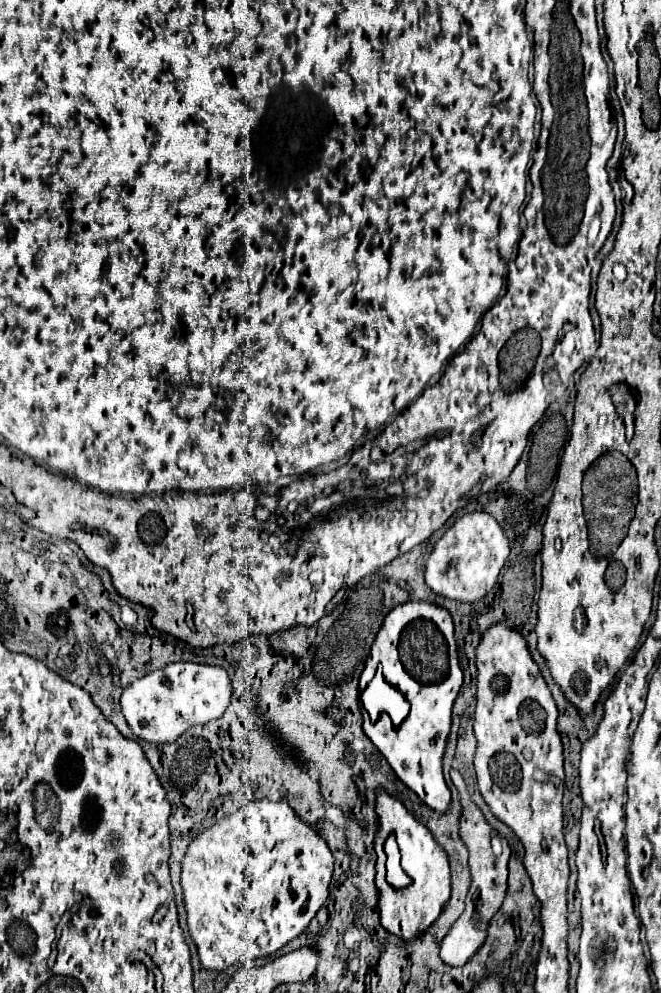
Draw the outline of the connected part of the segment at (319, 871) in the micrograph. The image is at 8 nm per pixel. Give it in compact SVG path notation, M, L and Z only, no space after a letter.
M256 799L198 833L182 859L180 879L186 923L198 947L200 963L212 971L224 971L234 963L248 965L250 961L276 953L298 937L328 901L332 871L334 855L326 841L284 801Z

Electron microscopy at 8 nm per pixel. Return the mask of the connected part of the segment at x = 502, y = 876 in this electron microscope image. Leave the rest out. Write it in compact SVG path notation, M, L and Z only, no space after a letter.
M452 769L452 781L454 781L458 793L460 793L460 803L462 803L460 837L462 837L462 841L466 843L466 847L470 851L470 873L472 873L472 887L470 887L470 893L466 897L466 911L454 923L454 927L450 929L450 933L446 935L446 939L440 947L442 963L456 969L456 967L464 967L478 953L478 949L484 945L486 935L488 935L488 925L490 925L492 917L498 913L498 909L502 907L502 901L504 901L504 895L506 895L506 889L508 889L510 847L504 845L504 849L498 857L492 853L492 847L490 847L492 827L486 823L484 815L480 813L480 809L470 799L462 775L458 775L454 769Z

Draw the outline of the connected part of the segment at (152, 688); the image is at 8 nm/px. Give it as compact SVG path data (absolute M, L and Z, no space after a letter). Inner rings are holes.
M180 661L128 685L120 697L120 703L136 737L150 743L172 743L188 727L220 719L230 705L230 699L232 683L224 667Z

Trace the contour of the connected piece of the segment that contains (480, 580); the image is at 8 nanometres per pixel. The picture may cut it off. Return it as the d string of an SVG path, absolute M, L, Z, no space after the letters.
M468 513L460 517L434 545L426 563L426 585L436 593L452 601L476 603L486 593L490 593L496 583L504 563L510 557L510 541L502 527L488 513Z

